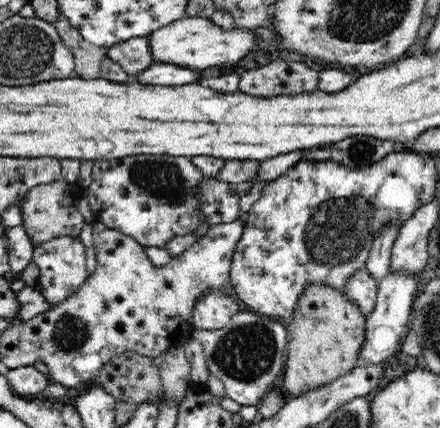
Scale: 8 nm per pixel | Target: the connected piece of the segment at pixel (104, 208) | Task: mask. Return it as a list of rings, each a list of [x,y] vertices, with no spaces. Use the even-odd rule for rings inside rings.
[[[135,154],[135,156],[125,156],[121,158],[111,158],[111,160],[93,160],[92,182],[87,188],[87,194],[90,198],[90,208],[94,216],[103,222],[107,228],[114,228],[131,238],[134,238],[143,247],[165,248],[165,244],[175,238],[175,236],[185,236],[191,234],[193,230],[201,224],[198,218],[198,204],[196,198],[196,190],[199,190],[199,184],[205,179],[205,175],[191,162],[190,157],[185,156],[169,156],[167,154]]]

